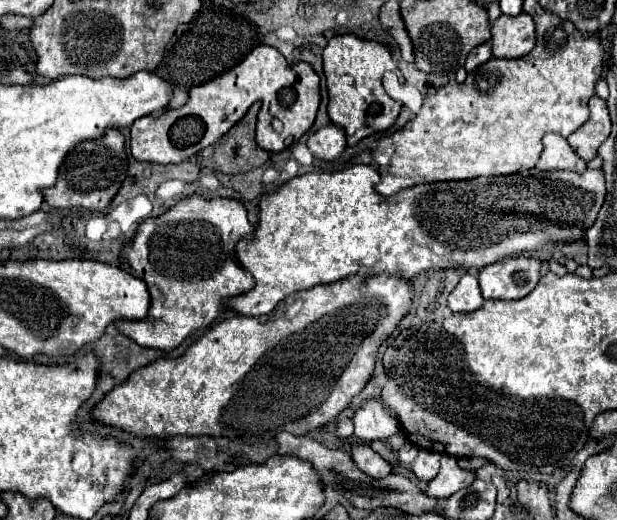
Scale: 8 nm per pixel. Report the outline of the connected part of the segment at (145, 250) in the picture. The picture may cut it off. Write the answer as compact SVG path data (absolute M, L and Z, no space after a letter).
M200 194L182 198L178 204L168 208L158 218L148 218L142 222L142 228L138 230L134 242L122 250L122 262L128 260L128 266L134 276L142 278L148 284L148 292L152 296L150 312L144 320L138 322L118 322L116 328L146 348L156 348L170 352L178 348L188 336L192 336L196 330L210 326L218 314L222 314L228 306L226 300L234 298L238 294L248 292L254 288L254 278L250 272L246 272L238 258L236 258L236 244L240 240L252 242L254 238L254 226L248 222L248 214L242 202L234 198L212 198L206 200Z

